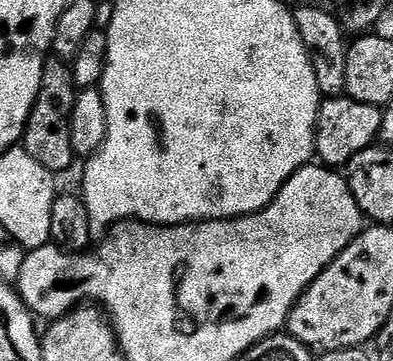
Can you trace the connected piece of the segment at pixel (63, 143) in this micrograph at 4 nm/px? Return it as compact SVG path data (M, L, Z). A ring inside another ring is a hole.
M50 56L43 67L43 79L35 107L27 119L23 147L27 155L35 159L35 163L43 163L43 167L47 167L47 171L54 175L67 172L75 162L71 147L71 111L75 107L78 92L70 62Z

